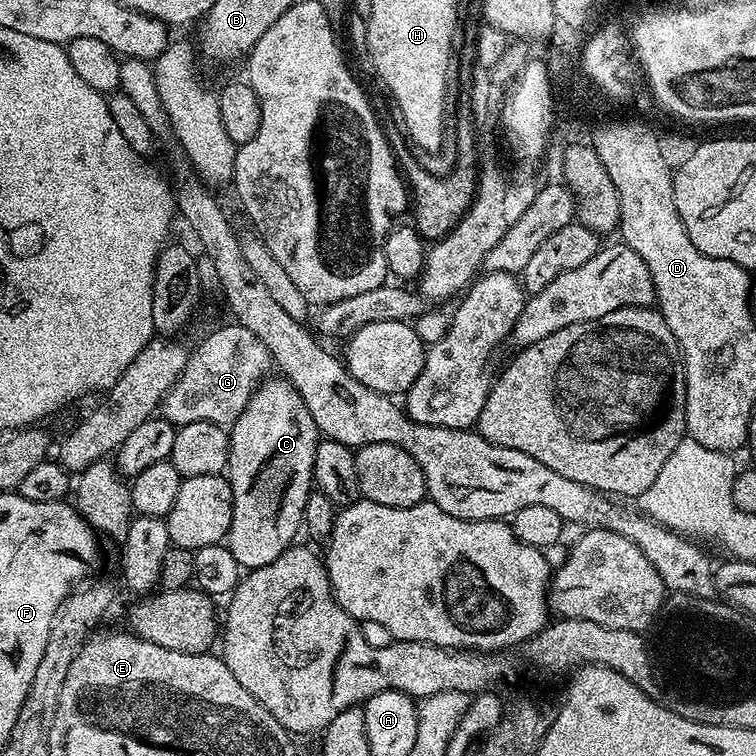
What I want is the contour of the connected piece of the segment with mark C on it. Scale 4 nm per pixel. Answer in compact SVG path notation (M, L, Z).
M283 378L272 379L265 379L256 389L246 410L242 410L242 414L230 425L228 432L226 475L234 494L234 511L224 542L236 564L244 570L269 565L293 545L293 539L303 525L307 498L314 491L312 471L318 443L316 423L314 418L310 418L310 410L306 410L302 398L292 389L292 385Z

